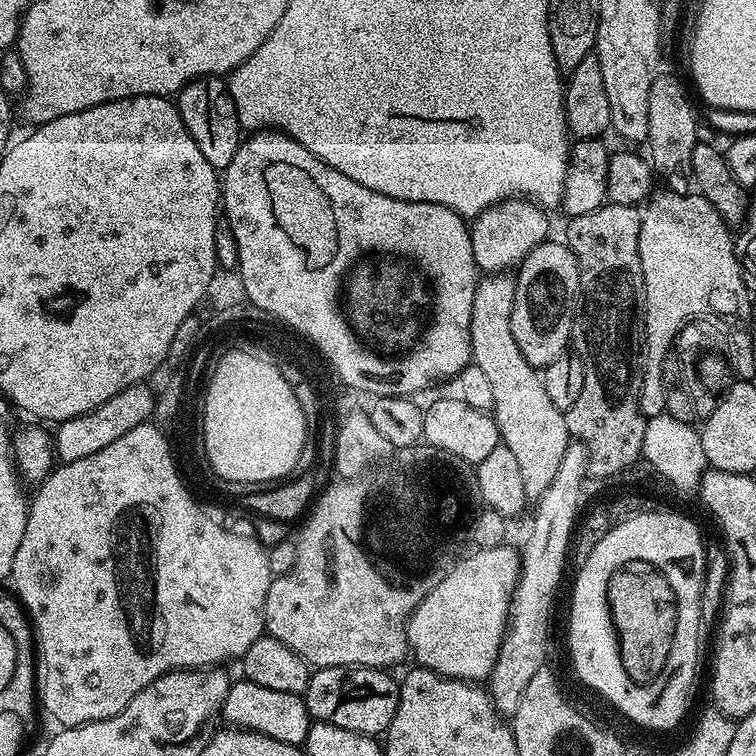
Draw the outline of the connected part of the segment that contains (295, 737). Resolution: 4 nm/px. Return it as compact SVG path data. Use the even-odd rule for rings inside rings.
M240 678L237 684L236 681L229 683L222 716L232 723L229 725L233 729L266 734L278 742L297 746L303 745L306 734L314 723L301 693L286 694L286 690L266 690L266 686L258 686L247 678Z

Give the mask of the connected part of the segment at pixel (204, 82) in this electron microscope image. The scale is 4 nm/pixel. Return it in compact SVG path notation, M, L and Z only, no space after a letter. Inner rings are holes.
M199 76L179 92L174 103L180 111L182 122L186 122L186 130L190 130L190 138L198 142L202 158L206 158L214 169L228 168L230 162L234 162L234 154L240 149L242 129L227 83L220 76Z

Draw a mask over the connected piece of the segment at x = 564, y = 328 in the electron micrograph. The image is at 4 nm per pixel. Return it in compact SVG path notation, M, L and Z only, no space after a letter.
M545 242L534 246L519 264L515 273L516 293L512 307L512 329L518 350L538 370L554 362L563 352L569 351L572 338L572 319L580 295L580 267L567 243Z

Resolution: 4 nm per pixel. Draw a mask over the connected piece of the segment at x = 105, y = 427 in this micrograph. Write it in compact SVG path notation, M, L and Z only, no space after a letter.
M147 383L131 384L126 390L114 394L102 406L92 412L82 414L78 418L59 421L54 428L54 456L61 464L78 462L78 458L87 458L89 454L98 454L98 450L110 446L117 438L122 438L134 426L147 424L153 419L156 410L156 396Z

